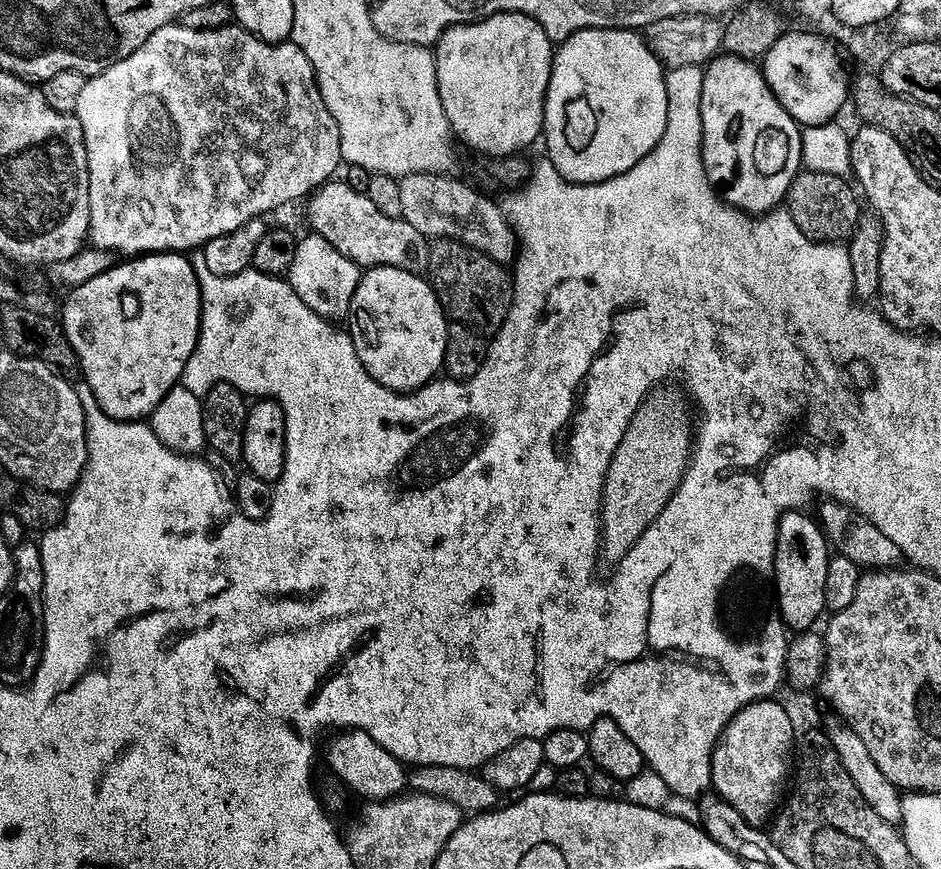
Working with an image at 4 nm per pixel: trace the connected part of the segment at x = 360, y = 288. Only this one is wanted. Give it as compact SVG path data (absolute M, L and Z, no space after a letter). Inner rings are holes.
M370 268L359 277L358 283L351 289L346 304L348 328L346 335L351 340L356 357L368 377L374 383L397 394L419 392L421 388L437 379L436 371L446 364L446 341L449 325L444 324L446 313L434 294L432 285L423 275L403 272L401 268Z

